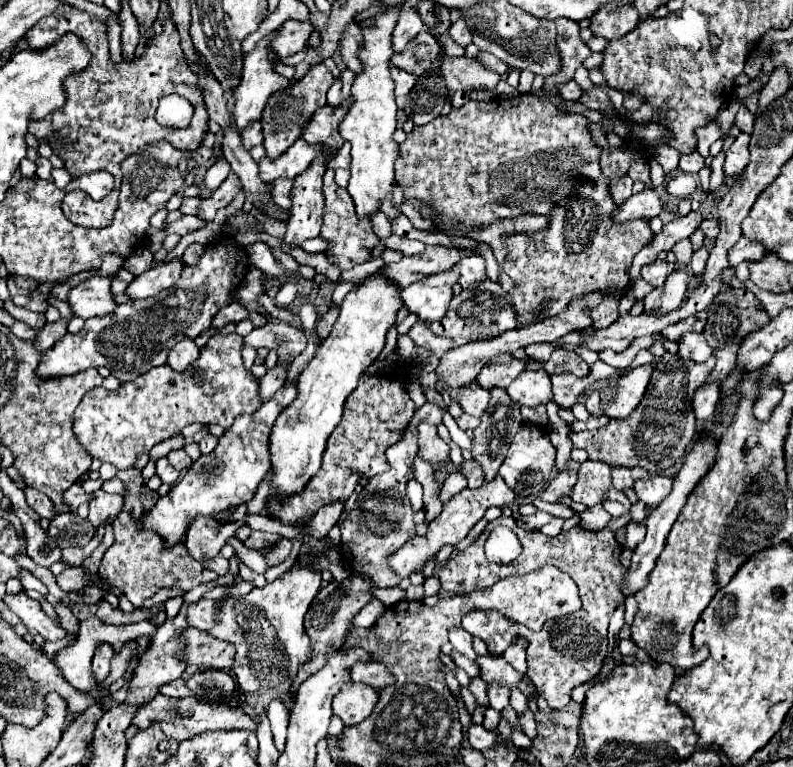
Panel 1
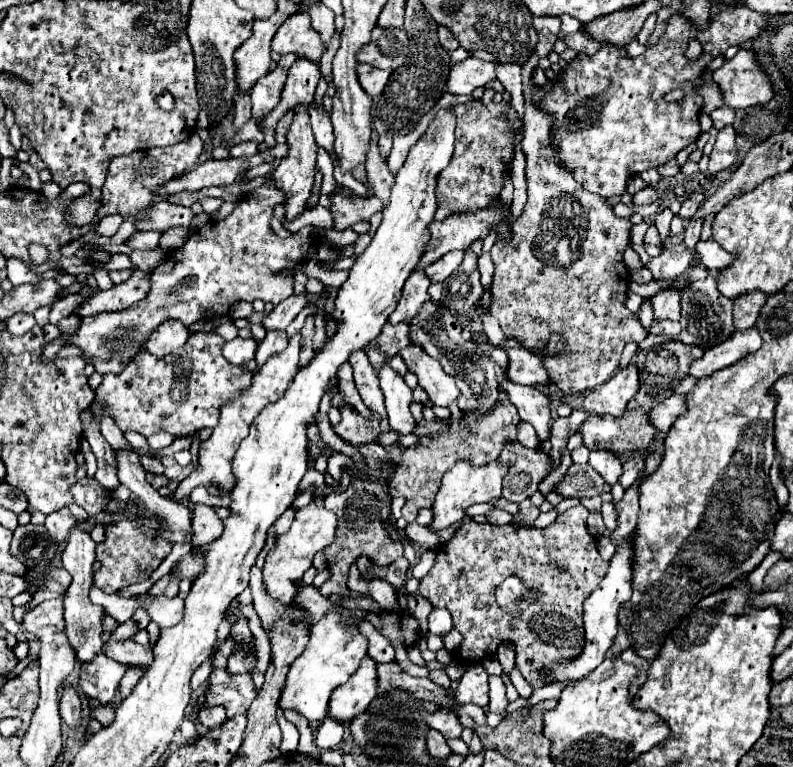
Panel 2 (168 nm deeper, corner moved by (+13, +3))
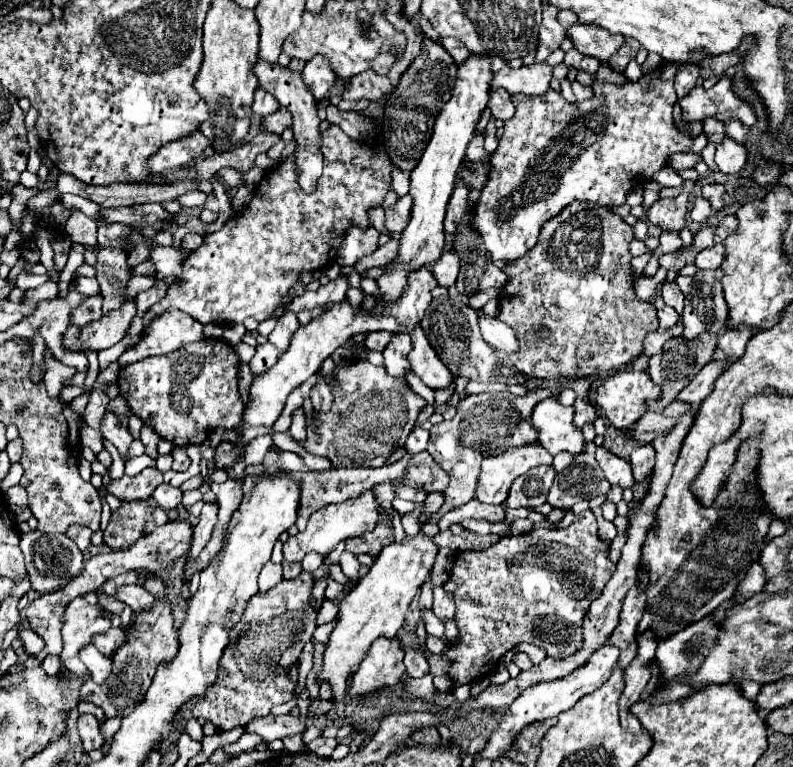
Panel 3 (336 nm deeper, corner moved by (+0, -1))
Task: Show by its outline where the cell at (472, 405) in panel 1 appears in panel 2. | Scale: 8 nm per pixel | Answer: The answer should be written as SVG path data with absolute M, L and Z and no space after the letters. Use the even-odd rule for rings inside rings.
M416 344L400 350L400 356L404 358L408 370L418 376L418 384L424 386L424 390L436 406L450 406L458 400L460 390L454 384L454 378L444 372L436 358L428 356Z

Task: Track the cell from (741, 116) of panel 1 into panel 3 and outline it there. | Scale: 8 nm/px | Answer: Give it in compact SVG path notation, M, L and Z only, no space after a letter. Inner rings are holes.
M705 118L705 120L703 120L703 134L707 136L709 142L717 144L717 142L721 142L721 138L725 136L725 124L723 124L723 122L717 124L717 120Z

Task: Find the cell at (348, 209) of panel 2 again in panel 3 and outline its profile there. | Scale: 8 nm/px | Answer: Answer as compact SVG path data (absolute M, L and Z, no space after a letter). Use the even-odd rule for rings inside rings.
M403 196L397 200L397 204L393 204L391 208L387 208L387 230L389 232L399 232L405 230L407 222L411 218L411 196Z

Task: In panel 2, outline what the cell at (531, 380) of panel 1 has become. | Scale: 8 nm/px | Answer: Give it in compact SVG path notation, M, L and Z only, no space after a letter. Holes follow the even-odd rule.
M508 378L500 382L508 400L518 408L520 420L530 422L536 428L536 434L542 440L548 440L548 424L550 424L550 398L544 396L534 386L522 386Z

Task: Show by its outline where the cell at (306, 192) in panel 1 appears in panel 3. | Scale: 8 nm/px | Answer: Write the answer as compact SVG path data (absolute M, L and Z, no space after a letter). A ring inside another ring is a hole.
M257 58L255 66L253 66L253 74L259 80L259 86L267 92L271 92L279 104L283 104L291 116L293 116L293 134L297 140L297 148L295 148L295 162L299 168L299 184L303 190L313 192L317 188L317 178L321 176L323 170L323 158L321 158L321 132L319 132L319 118L317 118L317 102L311 94L311 90L303 84L301 72L291 70L289 66L281 66L281 64L271 64L263 58Z

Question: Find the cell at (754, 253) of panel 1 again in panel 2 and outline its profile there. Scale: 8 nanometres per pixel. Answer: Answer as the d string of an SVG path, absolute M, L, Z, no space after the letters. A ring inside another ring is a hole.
M708 238L704 242L700 240L696 244L696 252L700 256L700 262L710 270L724 270L736 260L736 254L724 250L714 238Z

